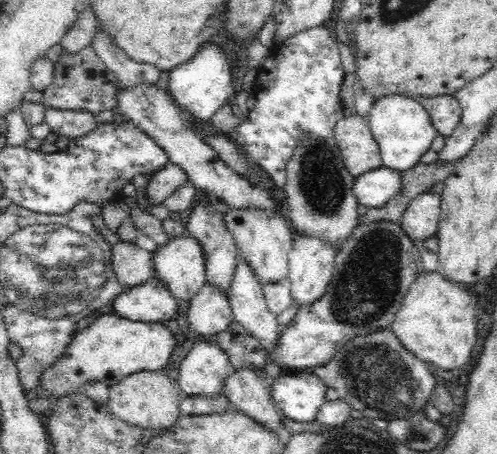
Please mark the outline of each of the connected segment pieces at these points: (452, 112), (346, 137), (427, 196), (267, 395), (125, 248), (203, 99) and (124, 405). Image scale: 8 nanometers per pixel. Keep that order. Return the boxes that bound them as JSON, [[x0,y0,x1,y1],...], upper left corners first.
[[417,95,461,137],[334,114,381,177],[400,190,441,241],[225,369,287,436],[111,240,154,289],[169,43,232,122],[109,371,184,432]]

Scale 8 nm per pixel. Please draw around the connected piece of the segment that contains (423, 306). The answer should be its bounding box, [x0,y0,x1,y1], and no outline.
[388,274,476,370]

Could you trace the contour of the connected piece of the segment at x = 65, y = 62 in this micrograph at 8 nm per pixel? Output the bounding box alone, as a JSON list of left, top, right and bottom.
[43,46,118,115]

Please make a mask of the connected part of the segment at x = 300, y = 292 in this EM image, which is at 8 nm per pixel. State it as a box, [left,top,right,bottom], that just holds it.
[286,233,335,308]

